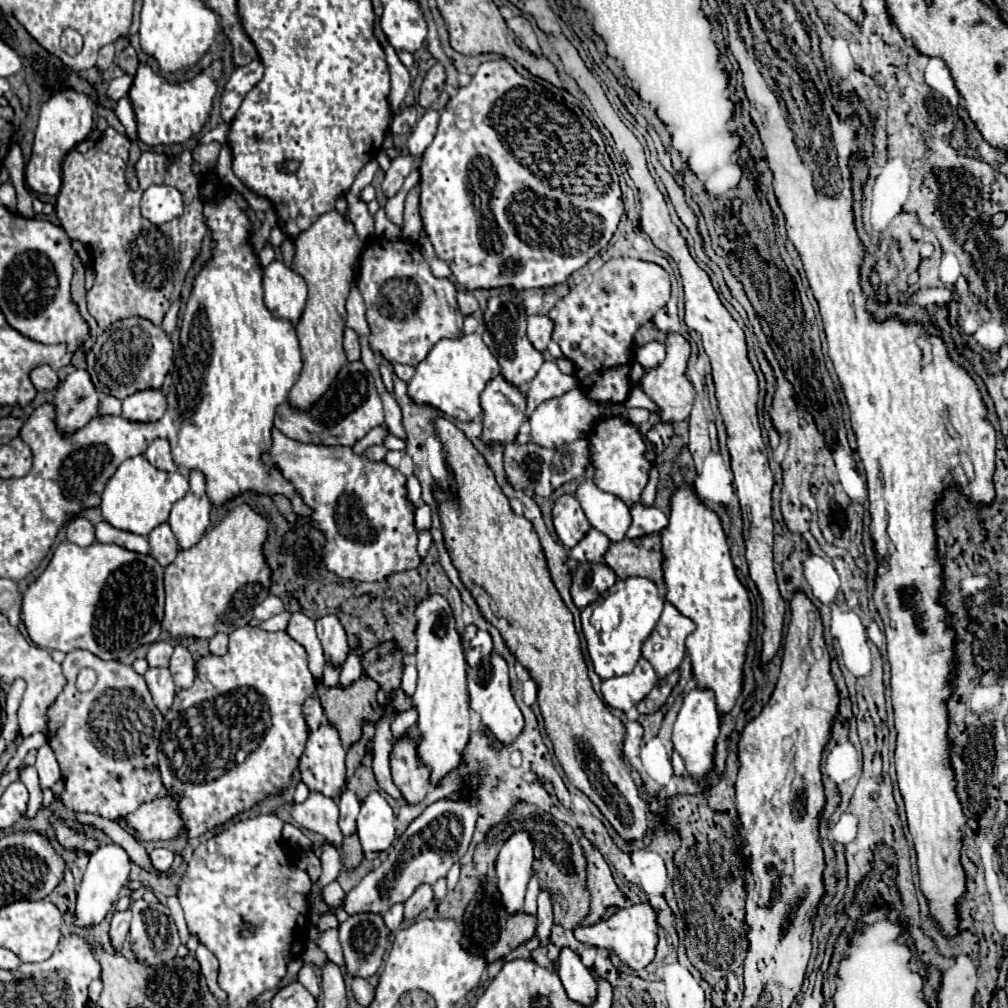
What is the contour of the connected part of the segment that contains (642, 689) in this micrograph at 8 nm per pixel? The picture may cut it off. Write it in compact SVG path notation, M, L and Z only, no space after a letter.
M641 657L631 673L605 679L601 685L601 693L609 707L627 713L655 687L655 683L657 683L655 671L651 669L649 661Z

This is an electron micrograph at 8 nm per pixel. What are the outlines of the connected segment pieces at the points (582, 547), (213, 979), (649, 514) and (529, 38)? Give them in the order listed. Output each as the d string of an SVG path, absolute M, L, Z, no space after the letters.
M591 529L571 551L569 551L569 559L577 561L577 563L601 563L603 561L603 555L609 547L609 539L599 533L597 529Z
M203 945L197 947L195 955L197 955L197 961L199 961L199 965L201 965L201 973L203 973L205 979L207 979L209 991L223 1003L223 1001L227 999L227 993L223 993L223 989L217 985L217 971L219 971L219 961L217 961L217 957L215 957L207 947L203 947Z
M637 503L635 507L631 507L631 515L633 515L633 523L627 531L629 539L639 539L651 533L661 533L669 525L665 513L659 511L657 507L645 509L641 503Z
M513 17L513 19L509 19L507 21L507 25L509 25L509 29L521 39L521 43L531 51L531 53L541 53L541 49L539 49L539 43L537 43L537 37L535 37L535 33L533 33L533 27L531 27L531 23L525 19L525 17Z

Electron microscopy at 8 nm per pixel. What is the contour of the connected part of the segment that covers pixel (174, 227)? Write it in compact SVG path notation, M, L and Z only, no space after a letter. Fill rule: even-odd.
M107 127L99 143L87 153L75 149L67 153L63 161L63 183L55 205L57 219L67 235L83 241L91 249L95 283L87 293L87 309L101 329L127 317L143 317L161 325L167 309L179 297L185 275L199 255L201 241L207 233L203 201L199 199L199 179L191 169L191 151L183 151L177 163L169 163L165 155L143 153L139 163L139 189L135 191L125 181L127 161L129 139L113 127ZM153 183L173 185L181 193L185 201L181 219L173 219L165 225L153 225L143 219L139 201L143 191Z

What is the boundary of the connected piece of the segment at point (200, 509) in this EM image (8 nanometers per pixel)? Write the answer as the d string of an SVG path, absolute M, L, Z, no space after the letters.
M199 471L189 473L189 493L173 505L169 527L181 549L191 549L205 535L211 519L211 503L205 493L205 477Z

